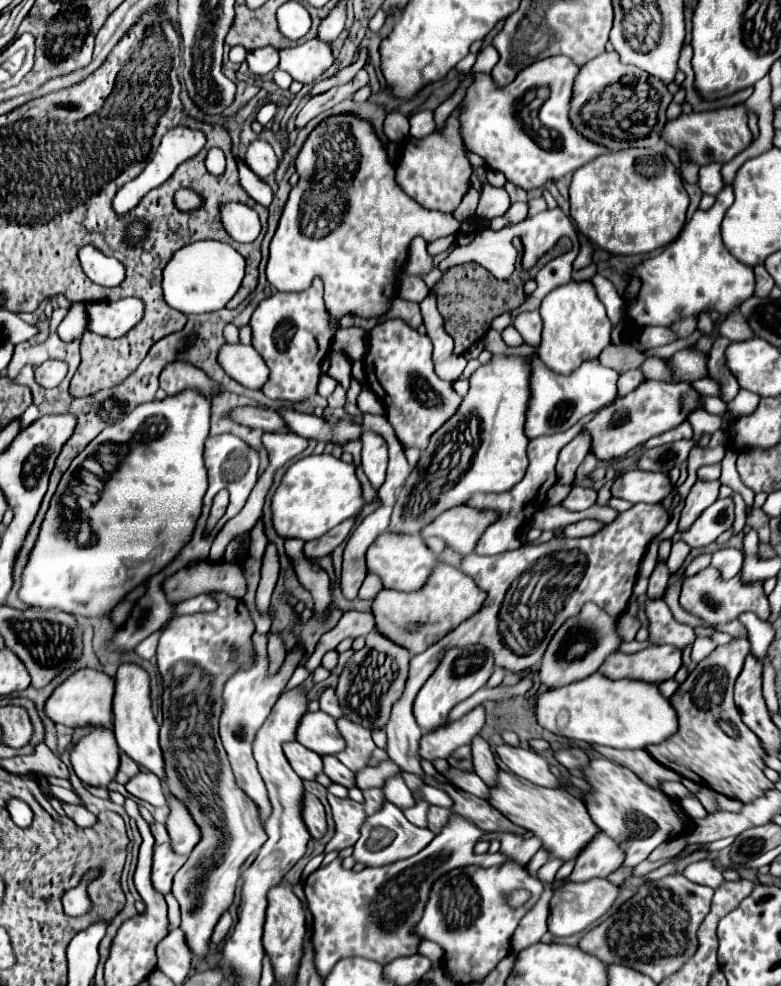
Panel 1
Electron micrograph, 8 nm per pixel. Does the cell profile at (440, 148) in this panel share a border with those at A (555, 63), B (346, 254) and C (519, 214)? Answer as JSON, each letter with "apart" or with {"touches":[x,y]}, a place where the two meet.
{"A":{"touches":[458,130]},"B":{"touches":[415,200]},"C":"apart"}

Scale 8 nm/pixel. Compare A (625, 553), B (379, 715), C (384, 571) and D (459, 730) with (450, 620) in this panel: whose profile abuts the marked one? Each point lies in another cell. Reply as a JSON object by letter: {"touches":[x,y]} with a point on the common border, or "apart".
{"A":{"touches":[463,620]},"B":{"touches":[394,642]},"C":{"touches":[419,586]},"D":"apart"}

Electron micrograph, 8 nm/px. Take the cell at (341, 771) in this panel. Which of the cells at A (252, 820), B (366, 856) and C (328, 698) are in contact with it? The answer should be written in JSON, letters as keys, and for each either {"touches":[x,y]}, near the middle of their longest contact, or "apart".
{"A":"apart","B":"apart","C":"apart"}

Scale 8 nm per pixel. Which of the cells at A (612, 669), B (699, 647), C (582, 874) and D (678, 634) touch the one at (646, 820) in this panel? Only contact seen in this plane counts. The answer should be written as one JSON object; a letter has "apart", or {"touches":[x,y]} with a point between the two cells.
{"A":"apart","B":"apart","C":{"touches":[617,843]},"D":"apart"}

